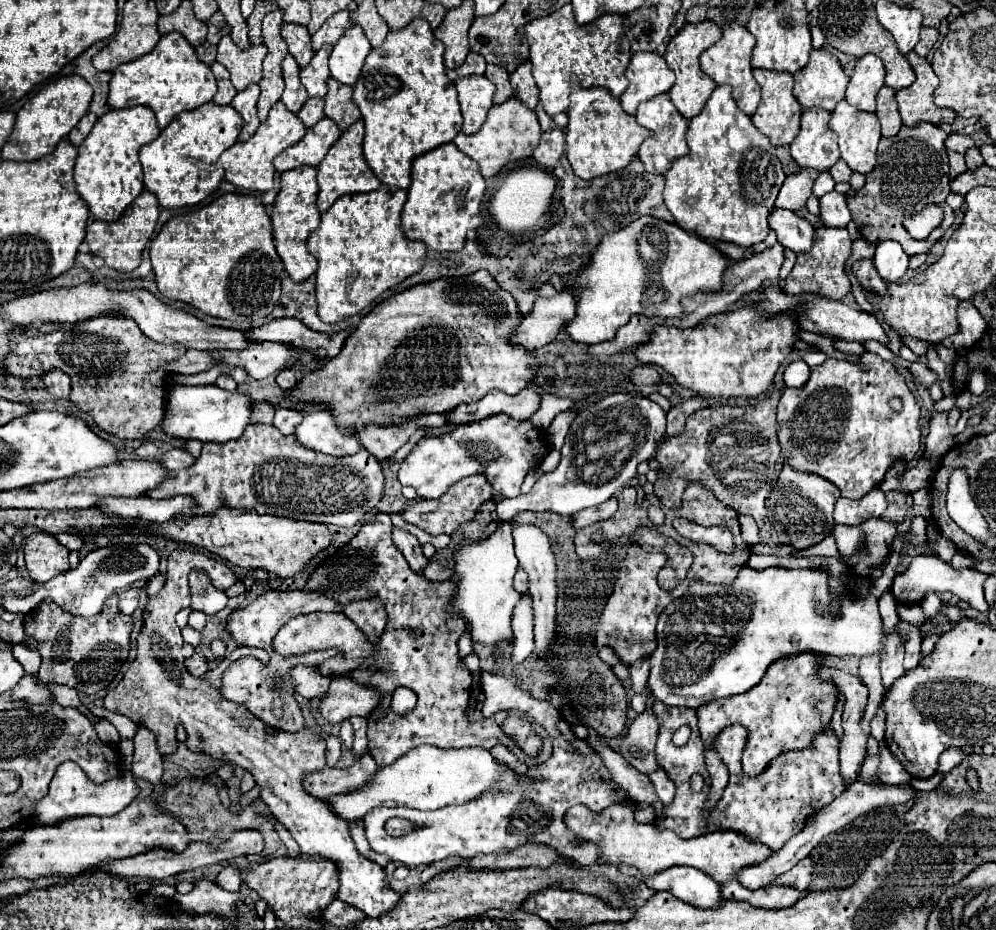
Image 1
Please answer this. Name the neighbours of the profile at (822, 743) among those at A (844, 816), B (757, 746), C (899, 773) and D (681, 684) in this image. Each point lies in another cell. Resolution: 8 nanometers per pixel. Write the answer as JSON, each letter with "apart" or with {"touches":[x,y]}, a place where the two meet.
{"A":{"touches":[792,837]},"B":{"touches":[773,758]},"C":"apart","D":{"touches":[674,705]}}

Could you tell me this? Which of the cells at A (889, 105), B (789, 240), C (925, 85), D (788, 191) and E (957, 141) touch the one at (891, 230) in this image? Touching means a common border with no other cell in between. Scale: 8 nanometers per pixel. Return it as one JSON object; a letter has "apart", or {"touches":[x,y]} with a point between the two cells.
{"A":{"touches":[892,135]},"B":"apart","C":{"touches":[919,122]},"D":"apart","E":{"touches":[945,144]}}

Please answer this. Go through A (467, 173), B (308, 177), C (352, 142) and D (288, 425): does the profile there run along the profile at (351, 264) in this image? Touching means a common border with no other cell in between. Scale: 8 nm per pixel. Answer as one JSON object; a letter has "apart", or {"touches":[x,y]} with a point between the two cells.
{"A":{"touches":[400,224]},"B":{"touches":[308,249]},"C":{"touches":[349,193]},"D":"apart"}

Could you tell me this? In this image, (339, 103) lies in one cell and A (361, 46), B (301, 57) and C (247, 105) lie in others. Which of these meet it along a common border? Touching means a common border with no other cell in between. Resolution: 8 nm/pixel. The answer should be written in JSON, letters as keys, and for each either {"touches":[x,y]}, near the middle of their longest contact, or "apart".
{"A":{"touches":[341,83]},"B":"apart","C":"apart"}

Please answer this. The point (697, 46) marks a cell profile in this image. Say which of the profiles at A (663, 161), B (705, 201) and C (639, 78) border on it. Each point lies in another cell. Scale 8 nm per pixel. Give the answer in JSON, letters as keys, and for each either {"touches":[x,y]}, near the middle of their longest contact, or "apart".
{"A":{"touches":[675,108]},"B":{"touches":[704,103]},"C":{"touches":[671,71]}}

